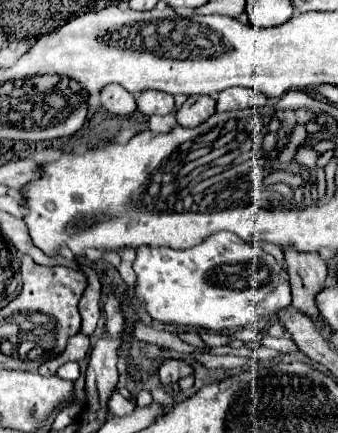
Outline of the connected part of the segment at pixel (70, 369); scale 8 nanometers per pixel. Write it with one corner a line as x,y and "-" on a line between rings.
68,362
58,369
58,375
70,381
76,381
80,375
80,365
77,362

